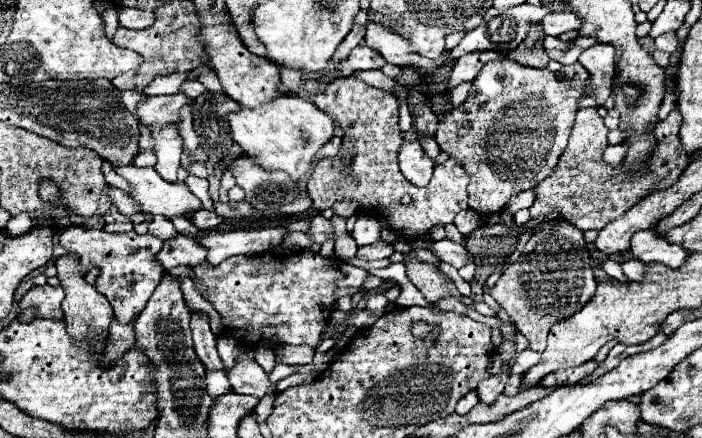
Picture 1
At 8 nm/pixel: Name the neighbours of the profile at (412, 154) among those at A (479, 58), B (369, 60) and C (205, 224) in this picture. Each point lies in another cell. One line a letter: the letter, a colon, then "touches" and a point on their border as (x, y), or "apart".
A: apart
B: apart
C: apart

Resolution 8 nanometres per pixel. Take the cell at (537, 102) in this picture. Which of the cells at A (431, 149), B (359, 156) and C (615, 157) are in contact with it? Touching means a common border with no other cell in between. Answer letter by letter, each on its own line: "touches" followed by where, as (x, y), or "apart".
A: touches (437, 142)
B: touches (466, 174)
C: apart

